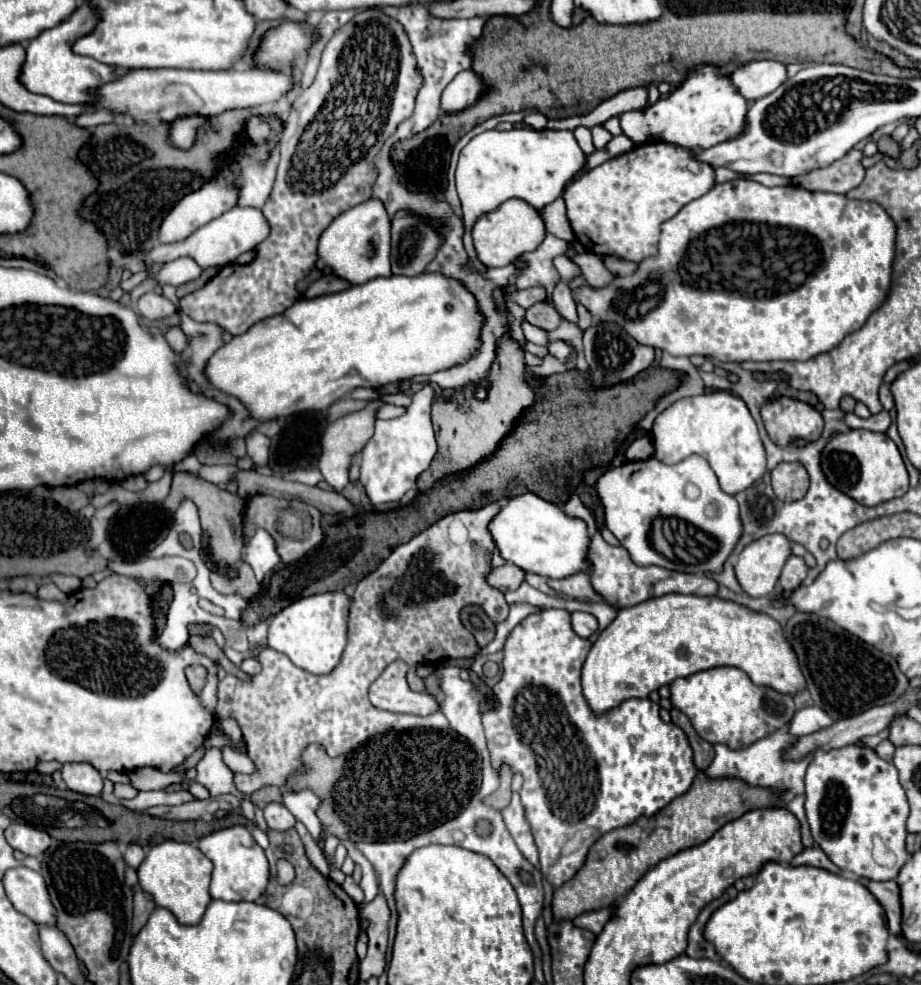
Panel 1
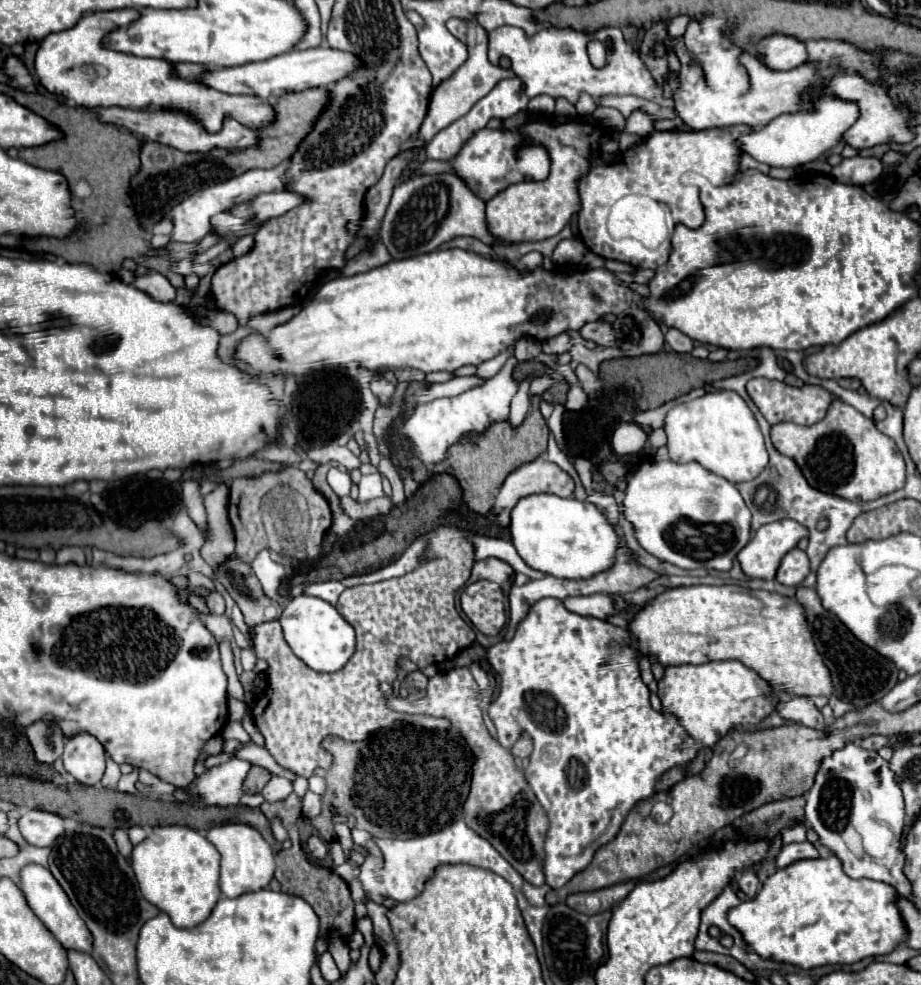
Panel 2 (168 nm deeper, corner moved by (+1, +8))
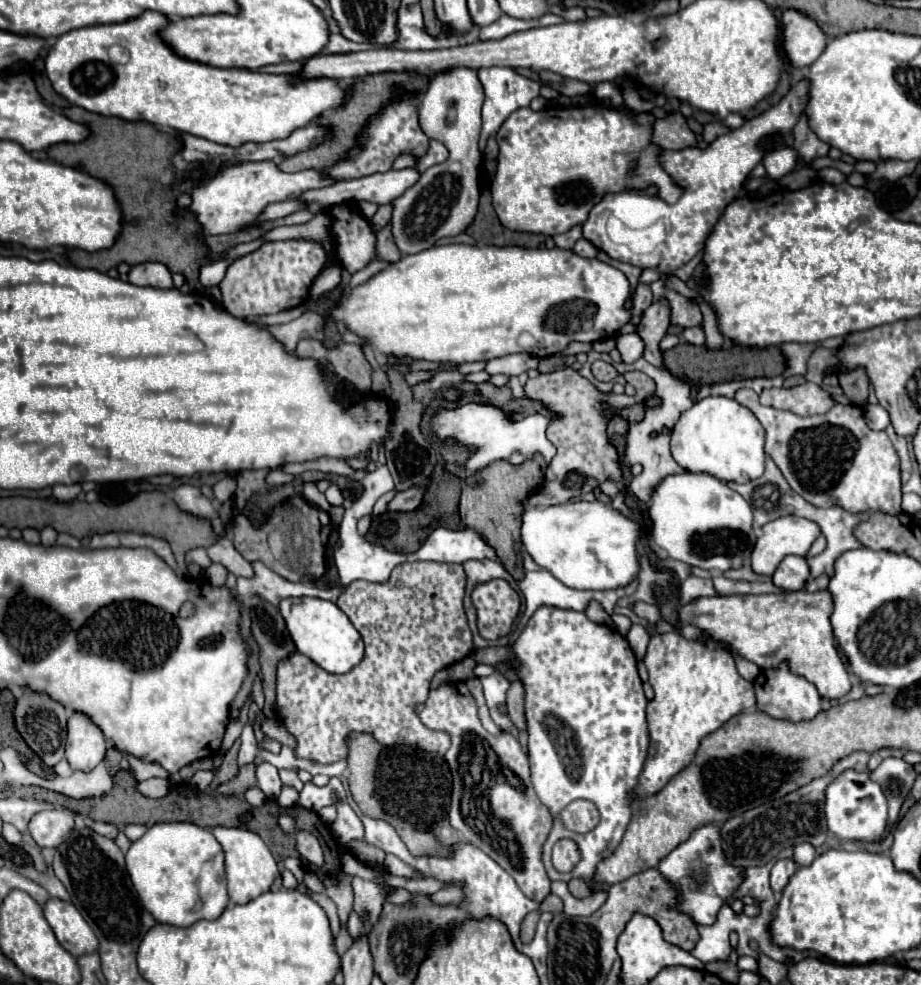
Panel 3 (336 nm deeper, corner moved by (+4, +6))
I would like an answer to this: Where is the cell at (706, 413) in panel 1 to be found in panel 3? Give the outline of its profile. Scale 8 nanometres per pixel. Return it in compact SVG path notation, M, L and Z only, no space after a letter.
M709 396L685 410L671 436L671 454L689 472L705 472L723 482L749 482L763 474L765 430L753 412L733 398Z

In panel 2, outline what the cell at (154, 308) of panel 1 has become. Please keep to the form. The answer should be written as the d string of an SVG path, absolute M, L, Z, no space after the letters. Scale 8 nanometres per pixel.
M152 274L152 276L140 276L134 286L138 290L142 290L144 294L148 294L152 300L156 302L164 302L170 304L176 298L176 290L172 288L172 284L162 276L162 274Z

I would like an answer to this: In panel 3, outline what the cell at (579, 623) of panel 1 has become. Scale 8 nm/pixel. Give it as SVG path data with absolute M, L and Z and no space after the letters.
M637 602L635 604L635 612L637 616L645 618L651 622L651 626L655 626L659 620L661 620L661 612L659 612L659 606L655 604L645 604L645 602Z

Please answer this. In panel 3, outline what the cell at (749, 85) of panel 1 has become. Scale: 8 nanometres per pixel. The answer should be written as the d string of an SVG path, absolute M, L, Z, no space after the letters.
M785 10L781 14L783 32L783 52L789 56L791 64L797 68L811 66L821 52L827 48L827 36L821 26L801 10Z

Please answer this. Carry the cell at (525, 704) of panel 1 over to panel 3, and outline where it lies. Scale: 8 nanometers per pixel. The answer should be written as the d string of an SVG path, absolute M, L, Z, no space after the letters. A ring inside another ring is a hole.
M541 606L513 644L515 664L519 678L525 686L525 716L527 716L527 732L529 732L529 766L531 766L531 782L535 786L535 792L539 800L551 810L555 822L551 828L551 834L543 846L543 864L547 870L547 876L551 880L563 880L569 882L571 878L581 878L587 882L587 886L593 892L607 890L609 884L595 882L595 868L597 864L611 856L613 850L621 844L621 838L625 834L625 828L631 820L631 796L633 788L637 784L637 778L643 770L643 762L647 758L649 748L649 730L645 720L645 706L647 698L643 694L641 678L637 674L637 660L629 646L629 642L613 628L605 624L591 622L583 612L575 610L561 610L551 606ZM577 798L591 800L601 820L599 824L587 832L577 834L567 830L559 822L559 812L567 804L571 804ZM571 838L577 842L581 850L581 862L571 870L569 874L559 874L551 864L551 848L557 840Z

